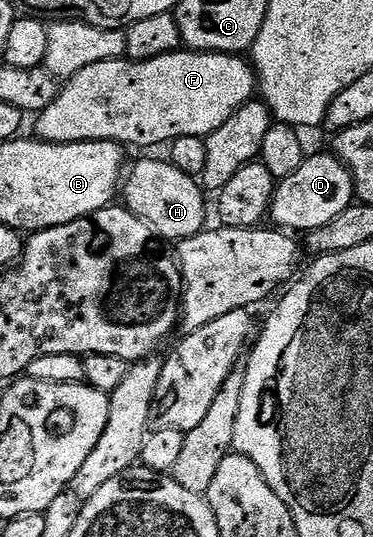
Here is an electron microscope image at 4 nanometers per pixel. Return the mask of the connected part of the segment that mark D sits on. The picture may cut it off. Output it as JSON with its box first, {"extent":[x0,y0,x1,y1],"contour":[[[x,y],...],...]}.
{"extent":[269,154,355,234],"contour":[[[310,154],[300,166],[300,170],[296,170],[296,174],[288,174],[288,178],[277,181],[270,203],[269,219],[275,220],[273,223],[279,229],[305,234],[320,226],[328,226],[332,218],[337,218],[349,204],[355,203],[355,200],[354,179],[350,177],[350,171],[345,164],[333,154]]]}

